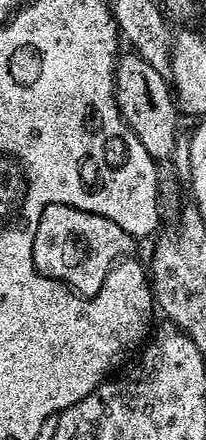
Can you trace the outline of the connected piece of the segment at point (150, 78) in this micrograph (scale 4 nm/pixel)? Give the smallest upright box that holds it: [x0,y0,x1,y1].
[115,54,181,161]

